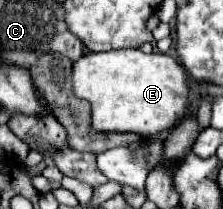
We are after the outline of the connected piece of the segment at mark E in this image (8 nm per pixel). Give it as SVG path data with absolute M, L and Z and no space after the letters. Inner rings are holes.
M119 49L107 53L87 53L73 63L73 93L91 103L91 131L159 135L175 127L187 107L187 73L165 53L143 53L139 49Z

